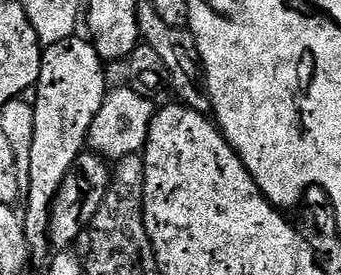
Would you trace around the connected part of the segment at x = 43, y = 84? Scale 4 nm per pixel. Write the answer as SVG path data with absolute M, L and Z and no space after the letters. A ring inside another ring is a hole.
M72 37L43 47L43 64L37 84L40 91L33 99L36 121L29 165L29 191L25 194L27 215L25 211L22 216L27 244L35 253L48 250L51 206L57 197L57 189L61 189L61 181L65 181L65 173L69 173L73 161L84 154L93 117L97 117L97 109L101 109L109 90L107 75L103 72L105 61L90 38L79 38Z

